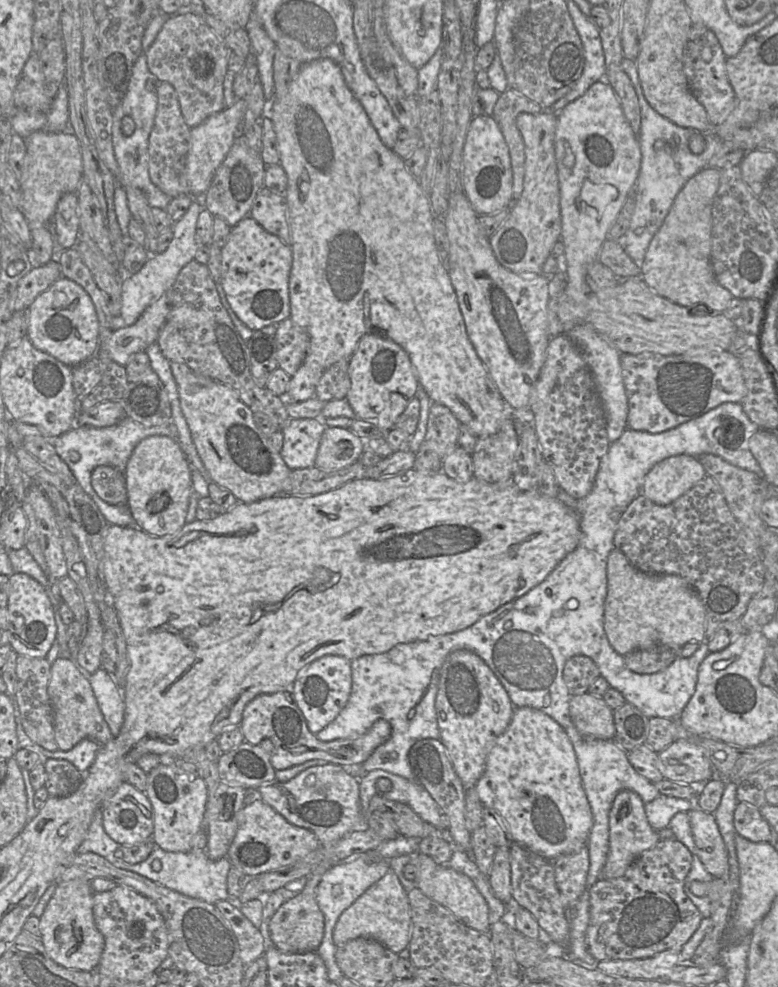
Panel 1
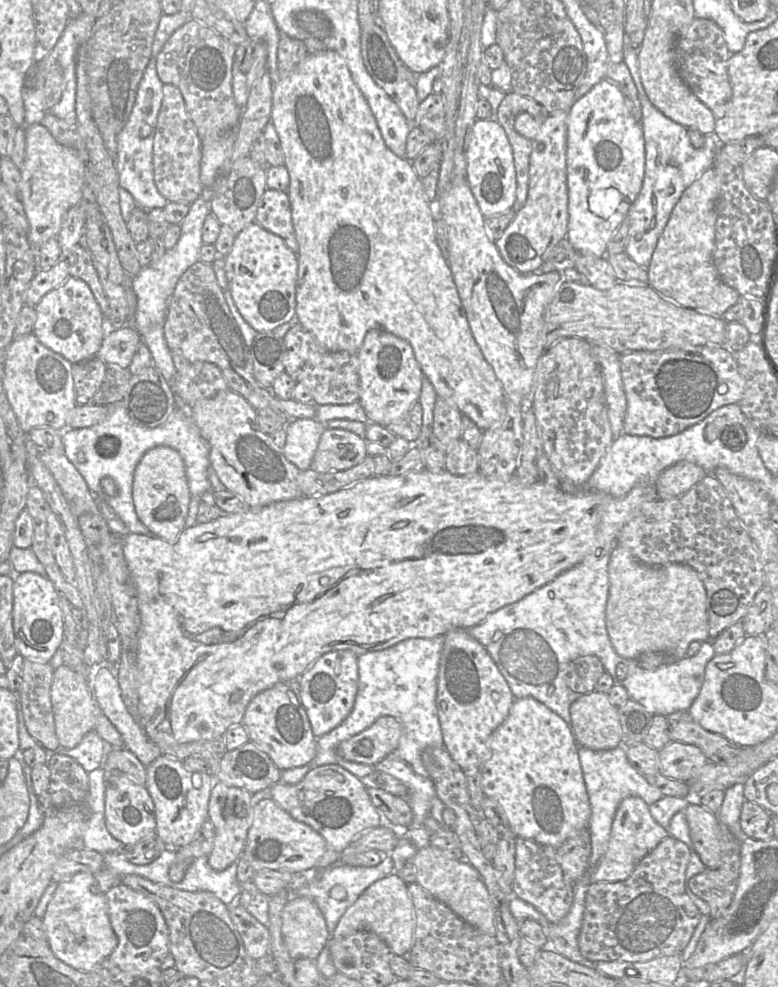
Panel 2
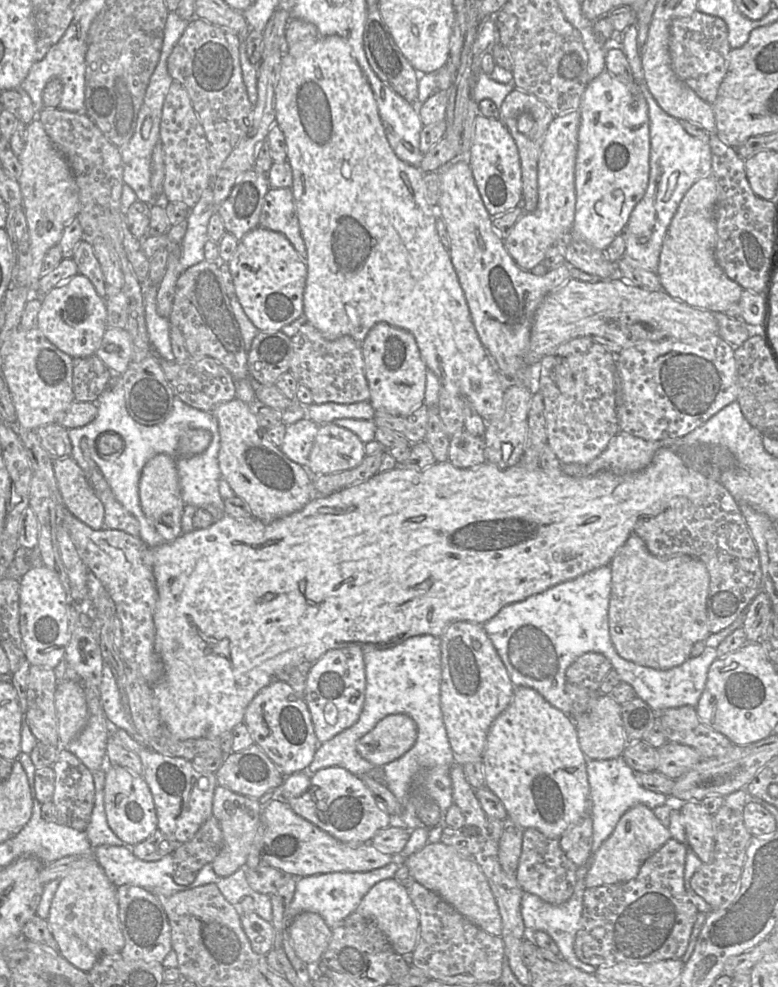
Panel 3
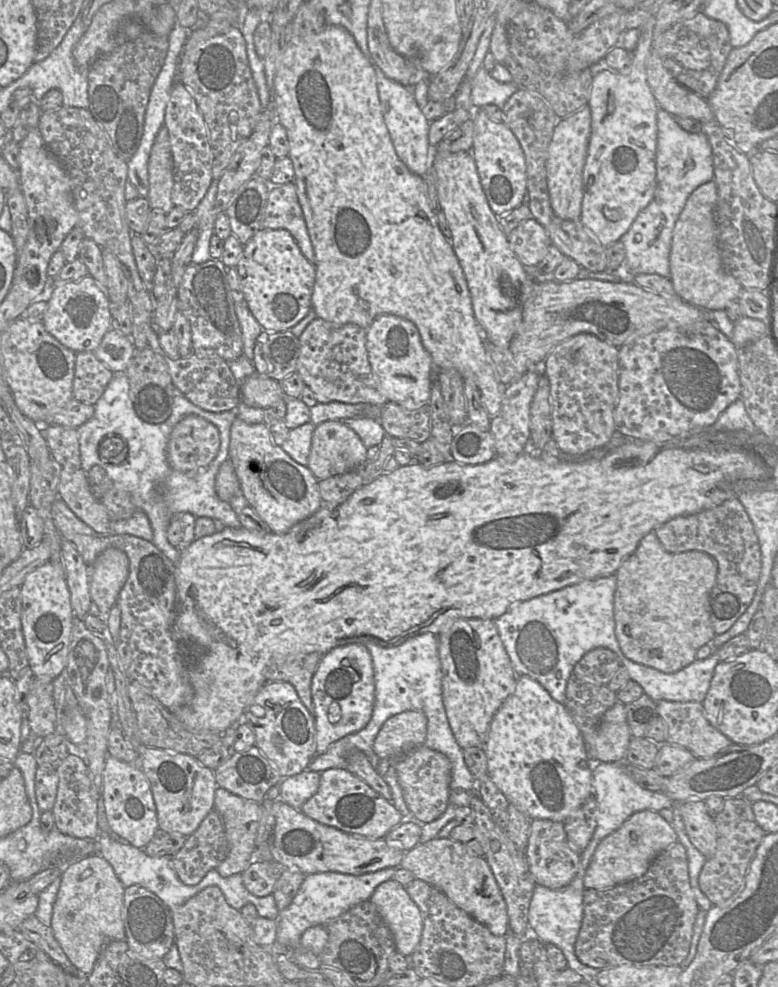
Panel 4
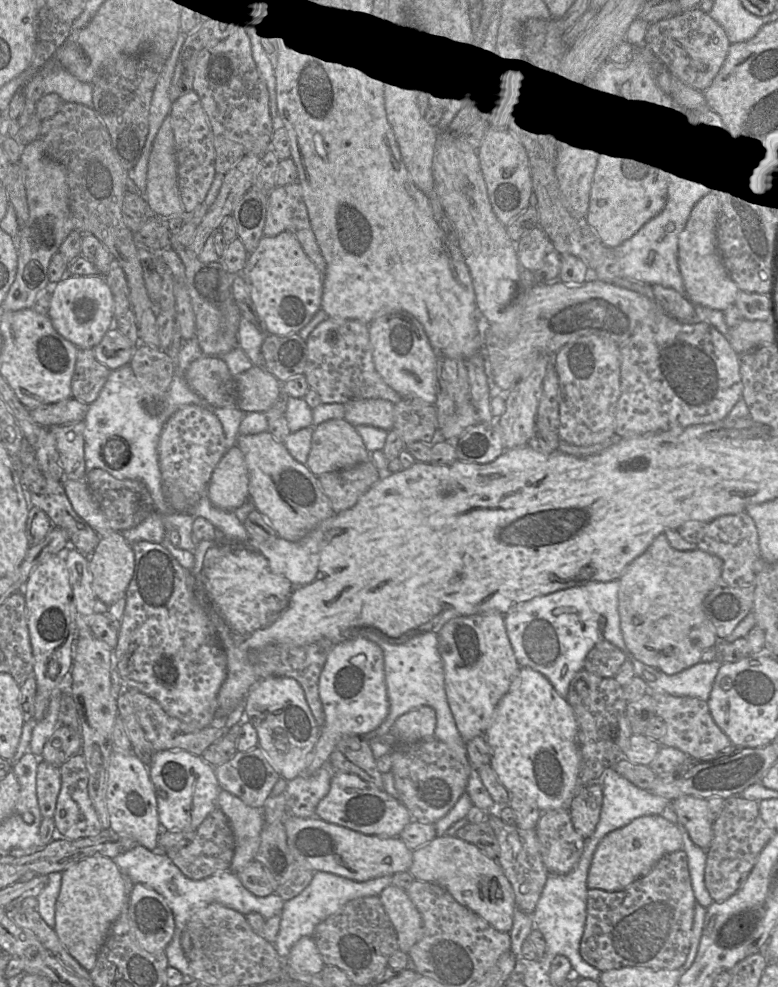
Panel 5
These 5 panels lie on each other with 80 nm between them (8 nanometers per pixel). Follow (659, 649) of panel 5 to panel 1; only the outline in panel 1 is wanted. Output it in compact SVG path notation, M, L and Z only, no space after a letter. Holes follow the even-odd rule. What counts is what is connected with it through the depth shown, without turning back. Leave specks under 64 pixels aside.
M613 549L607 560L604 631L612 648L622 656L656 646L680 650L690 642L705 643L705 608L684 578L641 572L621 551Z

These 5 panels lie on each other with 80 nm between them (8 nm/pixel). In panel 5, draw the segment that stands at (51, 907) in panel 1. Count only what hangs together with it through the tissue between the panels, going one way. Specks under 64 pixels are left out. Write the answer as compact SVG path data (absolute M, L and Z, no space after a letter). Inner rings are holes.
M87 857L62 871L54 930L67 951L87 971L95 967L99 950L126 901L125 876L109 857Z

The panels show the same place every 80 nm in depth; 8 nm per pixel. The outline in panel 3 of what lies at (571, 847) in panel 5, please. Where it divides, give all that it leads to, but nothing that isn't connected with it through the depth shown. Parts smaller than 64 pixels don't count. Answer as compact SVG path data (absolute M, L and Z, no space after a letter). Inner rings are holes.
M535 828L525 829L516 879L525 893L540 897L545 902L560 905L572 895L578 867L565 855L559 839L546 837Z

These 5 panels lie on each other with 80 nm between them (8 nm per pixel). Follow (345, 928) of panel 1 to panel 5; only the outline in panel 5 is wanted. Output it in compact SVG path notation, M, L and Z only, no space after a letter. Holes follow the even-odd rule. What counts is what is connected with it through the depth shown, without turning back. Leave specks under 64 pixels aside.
M394 885L387 886L379 898L396 931L399 950L408 954L422 937L423 921L419 911L407 892Z

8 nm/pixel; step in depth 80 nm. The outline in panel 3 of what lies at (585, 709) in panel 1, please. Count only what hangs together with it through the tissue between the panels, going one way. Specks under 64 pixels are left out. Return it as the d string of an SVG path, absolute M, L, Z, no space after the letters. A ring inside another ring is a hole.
M600 693L593 699L593 706L574 722L586 758L608 760L623 756L628 740L621 705L610 694Z

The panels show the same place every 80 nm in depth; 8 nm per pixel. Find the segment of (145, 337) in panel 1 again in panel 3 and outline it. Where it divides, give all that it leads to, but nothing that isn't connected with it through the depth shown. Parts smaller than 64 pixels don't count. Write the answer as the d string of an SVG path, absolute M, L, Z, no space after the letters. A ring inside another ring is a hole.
M108 328L96 356L114 372L114 377L121 377L132 362L131 336L126 329Z

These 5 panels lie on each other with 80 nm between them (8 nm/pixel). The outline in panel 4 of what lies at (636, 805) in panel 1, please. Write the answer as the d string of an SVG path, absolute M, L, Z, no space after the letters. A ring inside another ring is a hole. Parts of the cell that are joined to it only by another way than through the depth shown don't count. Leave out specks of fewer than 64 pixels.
M642 810L632 814L597 846L584 876L585 889L608 889L641 877L653 859L676 842L678 837L672 824L658 812Z

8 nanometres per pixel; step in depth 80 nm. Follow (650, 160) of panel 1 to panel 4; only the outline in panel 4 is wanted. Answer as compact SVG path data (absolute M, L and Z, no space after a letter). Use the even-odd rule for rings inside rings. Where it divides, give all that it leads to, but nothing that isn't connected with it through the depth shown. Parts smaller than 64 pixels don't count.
M659 108L654 196L620 239L625 247L625 268L630 274L658 274L670 279L669 256L676 221L690 194L713 179L712 150L707 137L702 132L686 132L671 114Z

